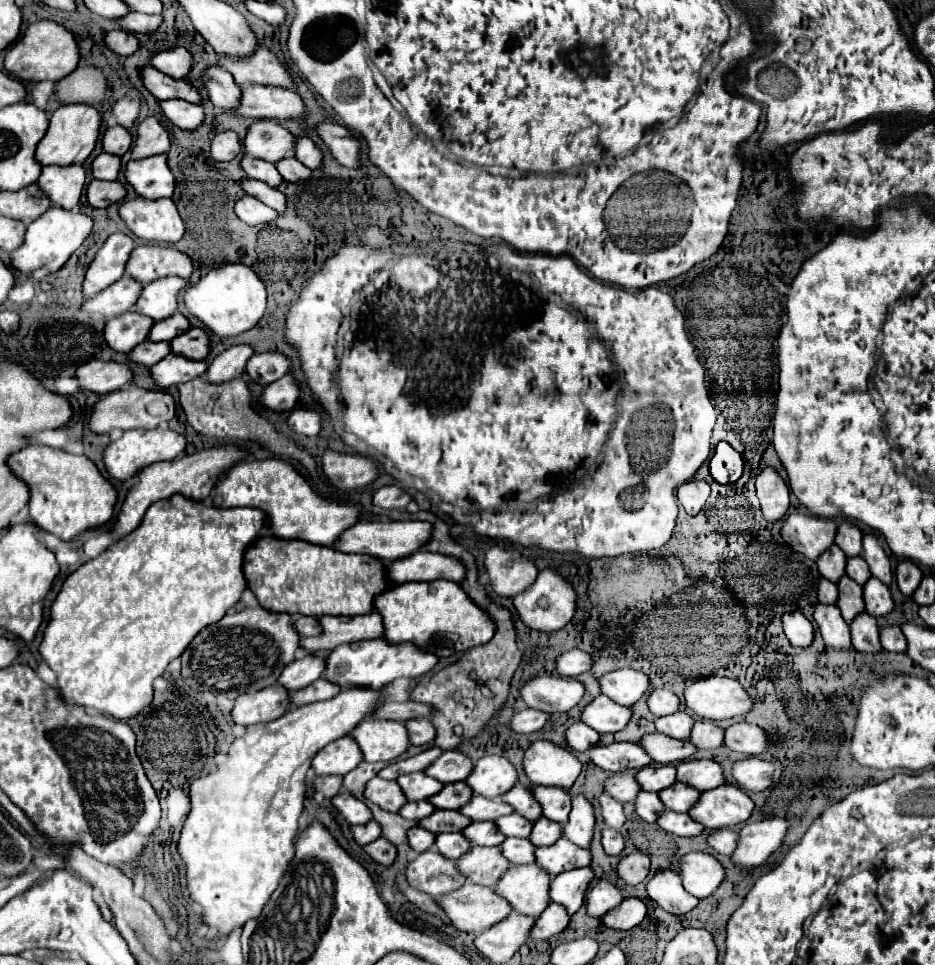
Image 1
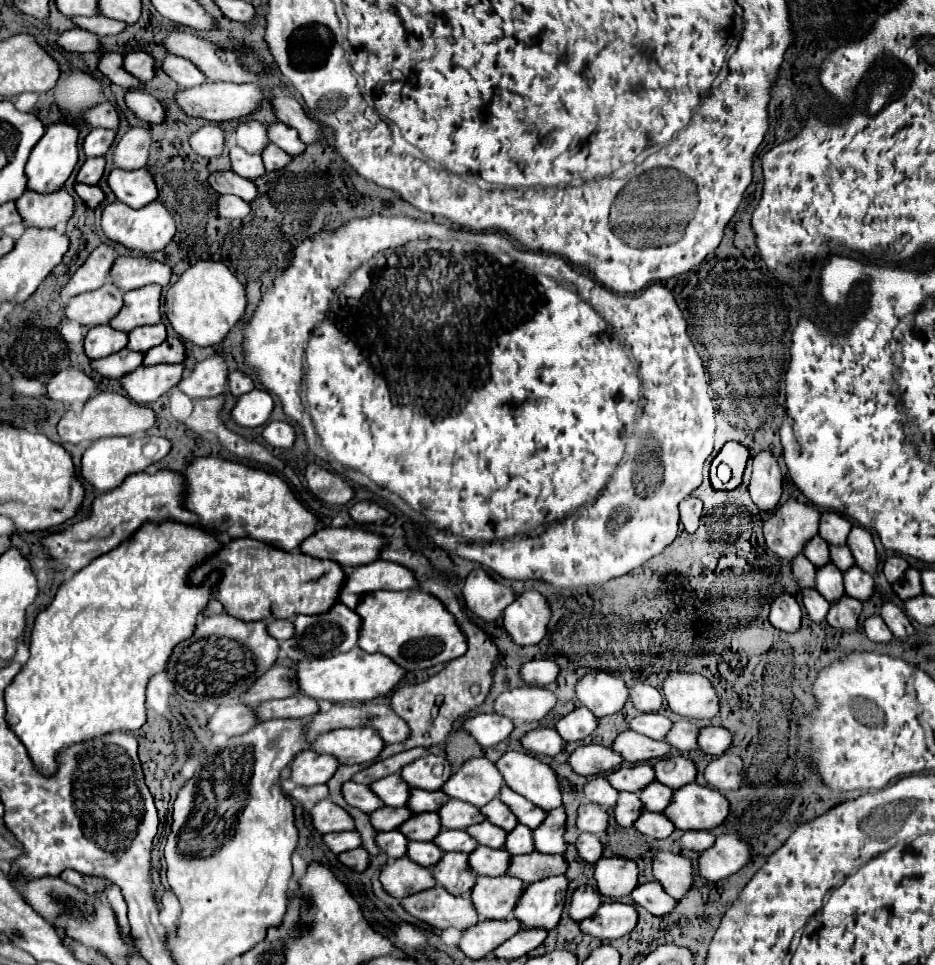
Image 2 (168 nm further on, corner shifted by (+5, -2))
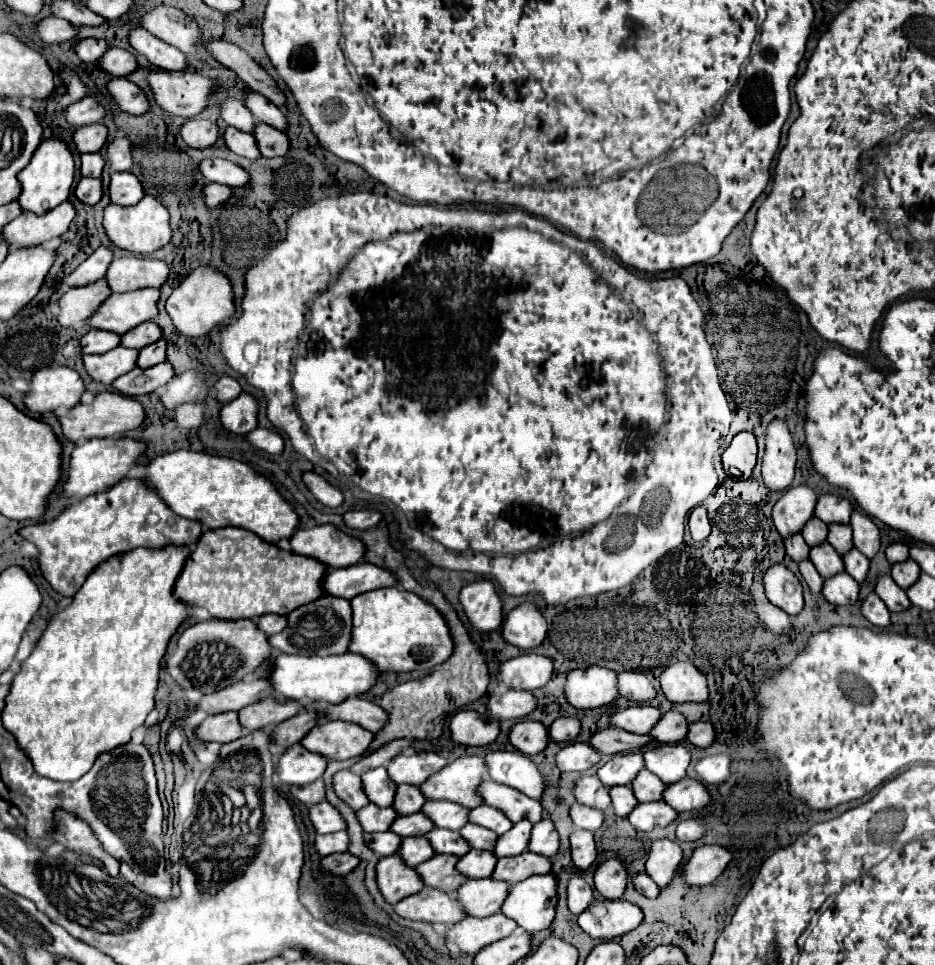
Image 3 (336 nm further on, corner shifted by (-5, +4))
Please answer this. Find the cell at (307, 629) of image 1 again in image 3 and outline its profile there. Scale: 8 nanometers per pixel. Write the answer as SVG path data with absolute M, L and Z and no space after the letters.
M266 614L262 618L258 618L258 628L266 634L278 634L286 628L286 616L278 616L278 614Z

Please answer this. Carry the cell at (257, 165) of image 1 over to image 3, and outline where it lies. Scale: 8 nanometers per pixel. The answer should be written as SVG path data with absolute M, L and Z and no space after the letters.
M226 126L224 134L222 134L222 140L224 140L226 148L232 150L234 154L238 154L238 156L244 156L244 158L250 158L250 160L260 158L256 140L254 140L254 136L248 134L248 132L238 132L238 128Z

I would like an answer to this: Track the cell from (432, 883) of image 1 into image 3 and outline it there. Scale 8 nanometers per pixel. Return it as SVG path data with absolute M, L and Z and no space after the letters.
M398 854L378 860L376 884L388 904L396 904L404 896L416 894L424 888L424 882L416 874L416 870L408 868Z

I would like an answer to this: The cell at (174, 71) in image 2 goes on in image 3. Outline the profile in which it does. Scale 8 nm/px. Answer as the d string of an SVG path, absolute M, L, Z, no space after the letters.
M134 26L130 30L128 44L138 54L146 56L150 60L150 64L154 64L154 66L158 66L162 70L176 72L176 70L184 70L186 68L186 56L178 48L174 48L174 46L158 40L156 36L152 36L150 32L146 32L140 26Z

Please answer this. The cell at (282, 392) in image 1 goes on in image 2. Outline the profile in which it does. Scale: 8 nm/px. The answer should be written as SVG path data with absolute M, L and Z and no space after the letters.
M254 388L252 392L240 396L238 404L232 410L232 418L240 426L256 428L256 426L262 426L268 422L272 410L274 410L274 400L268 394L268 390Z

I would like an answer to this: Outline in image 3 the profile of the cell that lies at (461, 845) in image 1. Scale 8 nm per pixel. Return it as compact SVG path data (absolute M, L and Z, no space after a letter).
M416 836L416 838L402 838L402 844L398 848L398 856L404 858L404 864L408 866L416 866L422 864L424 860L434 856L434 850L430 846L430 842L424 836Z

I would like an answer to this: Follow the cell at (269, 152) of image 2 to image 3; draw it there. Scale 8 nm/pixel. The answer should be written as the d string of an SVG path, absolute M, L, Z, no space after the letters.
M256 124L254 128L254 138L258 144L258 150L262 156L266 158L274 158L274 156L284 156L290 148L290 140L284 132L270 128L268 124Z

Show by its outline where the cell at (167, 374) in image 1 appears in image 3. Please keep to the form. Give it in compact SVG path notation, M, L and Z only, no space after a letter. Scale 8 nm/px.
M168 362L156 364L152 368L134 368L120 378L112 382L112 388L124 396L138 396L138 394L150 394L158 390L160 386L168 384L174 378L174 370Z

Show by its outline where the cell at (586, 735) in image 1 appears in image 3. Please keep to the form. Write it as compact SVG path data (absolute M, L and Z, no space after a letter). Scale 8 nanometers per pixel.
M522 720L518 724L514 724L508 732L508 742L522 754L532 756L538 754L546 748L548 742L548 732L540 722L532 722L532 720Z

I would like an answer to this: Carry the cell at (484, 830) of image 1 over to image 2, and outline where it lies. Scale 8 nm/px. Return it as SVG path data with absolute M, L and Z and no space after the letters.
M442 830L434 844L438 844L444 852L472 852L478 848L478 842L466 830Z

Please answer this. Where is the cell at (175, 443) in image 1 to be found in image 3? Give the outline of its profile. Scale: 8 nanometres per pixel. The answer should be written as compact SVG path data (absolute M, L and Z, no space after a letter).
M92 438L80 446L76 446L70 454L70 468L68 478L64 482L64 488L60 496L66 498L84 498L96 492L104 492L106 488L120 482L132 464L138 460L138 456L144 452L144 444L132 438Z

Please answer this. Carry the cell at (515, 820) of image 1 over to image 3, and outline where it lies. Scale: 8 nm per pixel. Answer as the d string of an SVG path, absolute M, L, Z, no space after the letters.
M466 824L460 830L460 836L470 844L470 848L476 848L476 850L492 850L498 840L494 832L490 832L488 828L480 828L476 824Z

